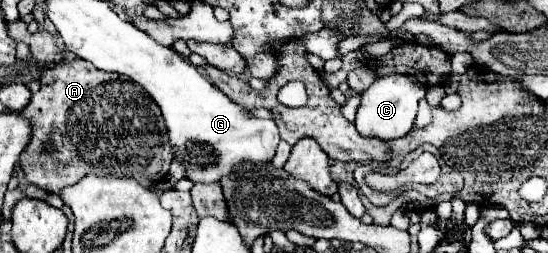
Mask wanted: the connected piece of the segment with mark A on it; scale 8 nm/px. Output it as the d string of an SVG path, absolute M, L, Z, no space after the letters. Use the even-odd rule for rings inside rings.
M81 58L67 60L59 66L45 68L40 75L39 92L31 96L31 102L21 110L21 118L31 122L33 134L29 146L21 152L19 168L25 178L49 194L61 194L63 188L77 184L87 174L97 176L127 176L141 182L145 188L167 178L167 170L173 158L171 144L167 140L163 116L151 96L135 82L121 74L97 70L91 62ZM53 142L55 150L51 154L41 154L45 144Z

